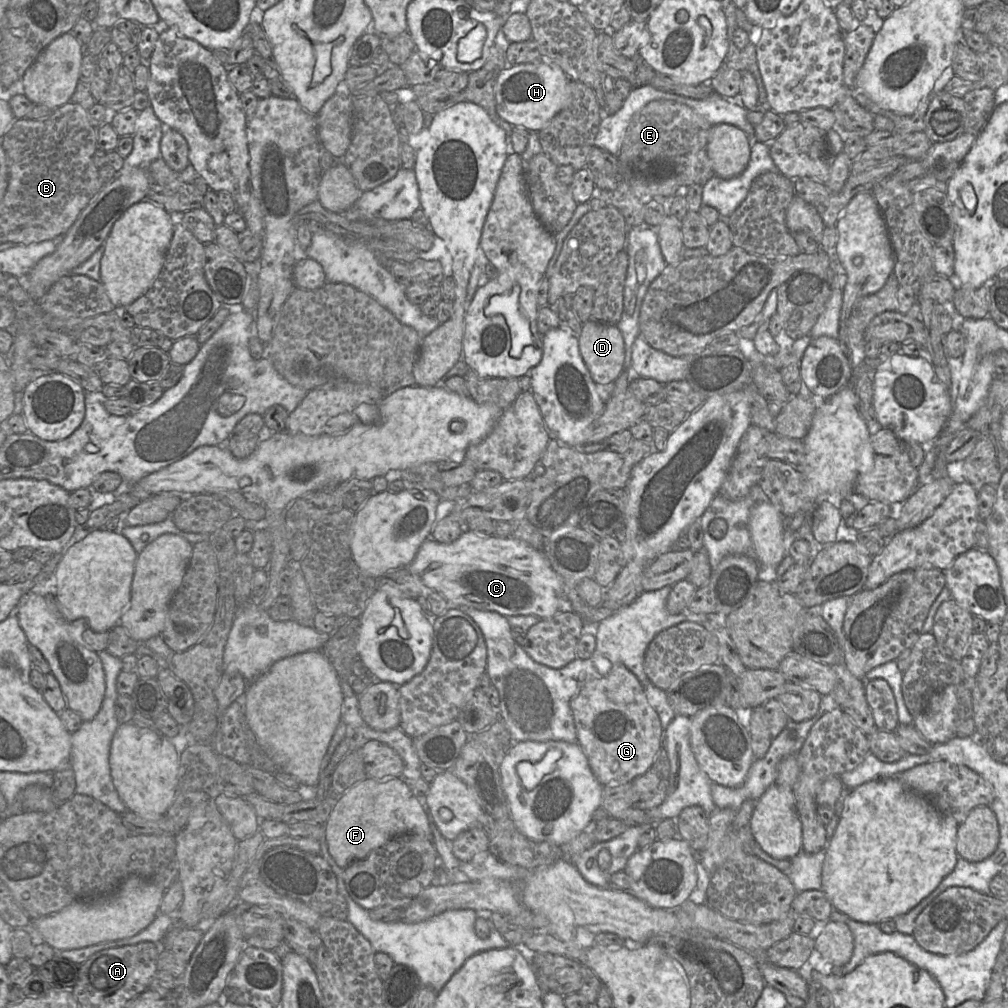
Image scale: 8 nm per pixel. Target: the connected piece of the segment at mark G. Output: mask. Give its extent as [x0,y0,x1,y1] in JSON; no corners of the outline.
[571,665,664,787]

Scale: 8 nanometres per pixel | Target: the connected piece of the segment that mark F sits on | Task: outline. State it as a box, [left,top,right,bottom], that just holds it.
[325,777,432,869]

